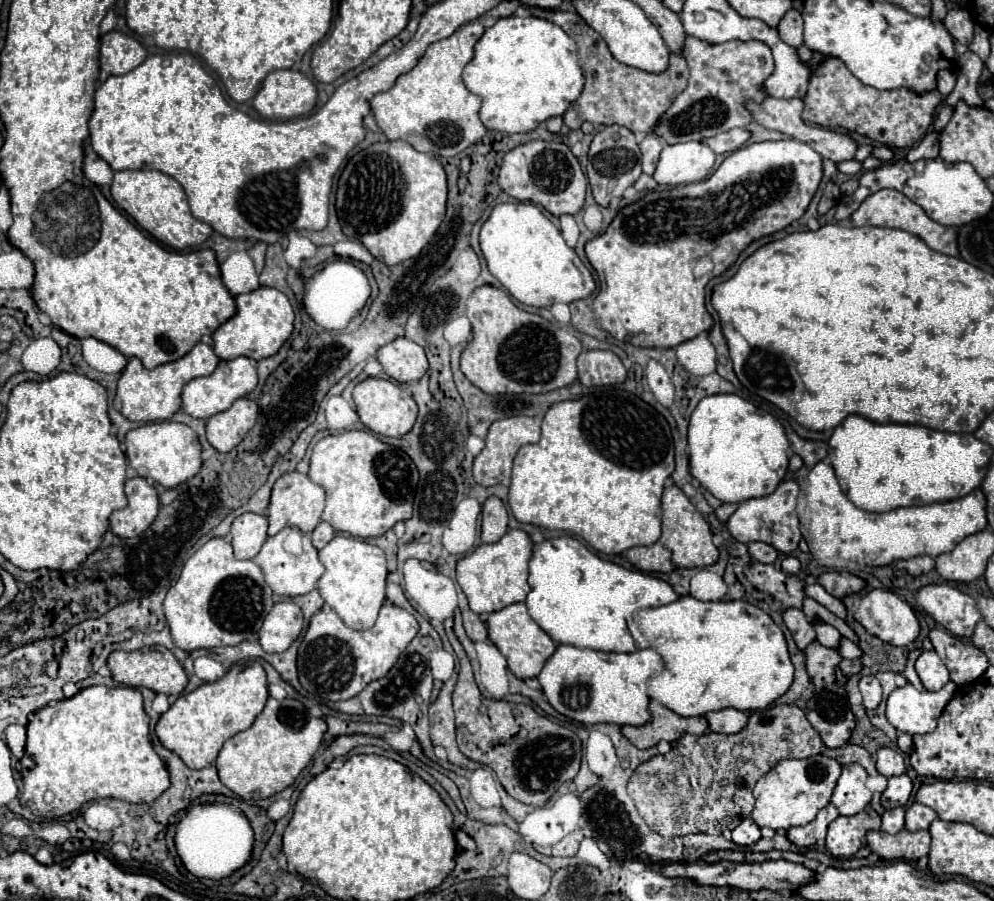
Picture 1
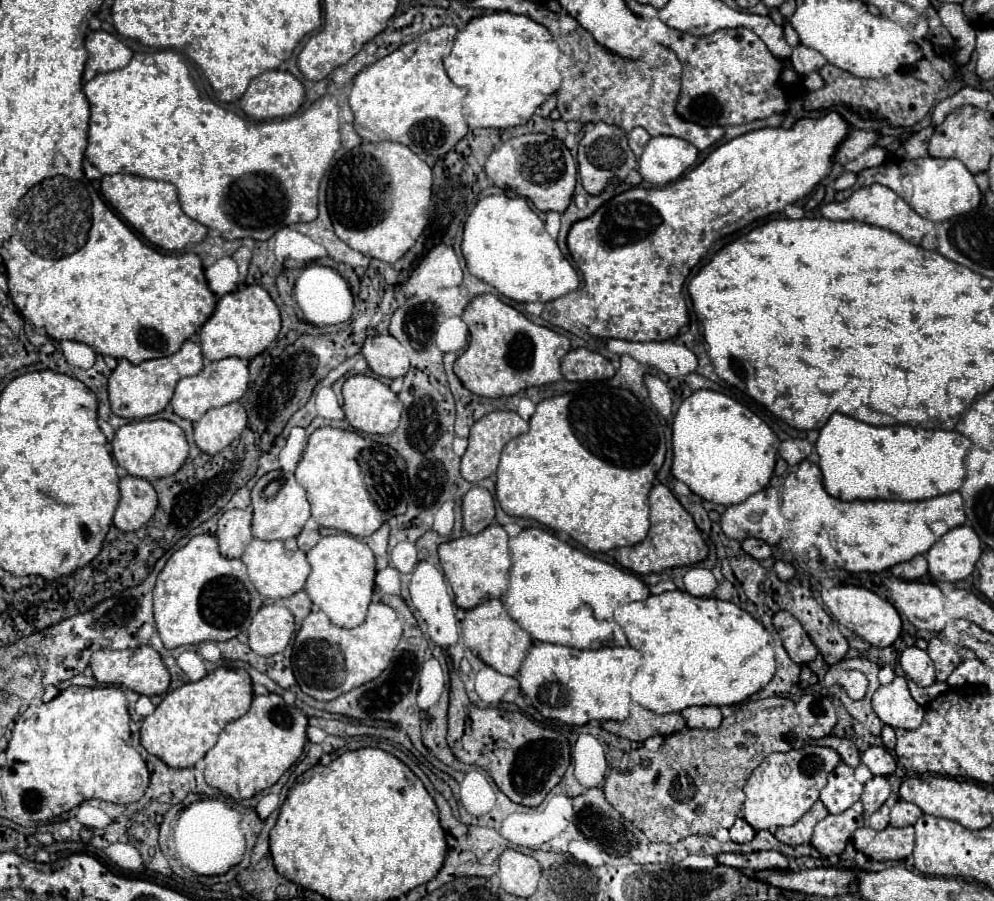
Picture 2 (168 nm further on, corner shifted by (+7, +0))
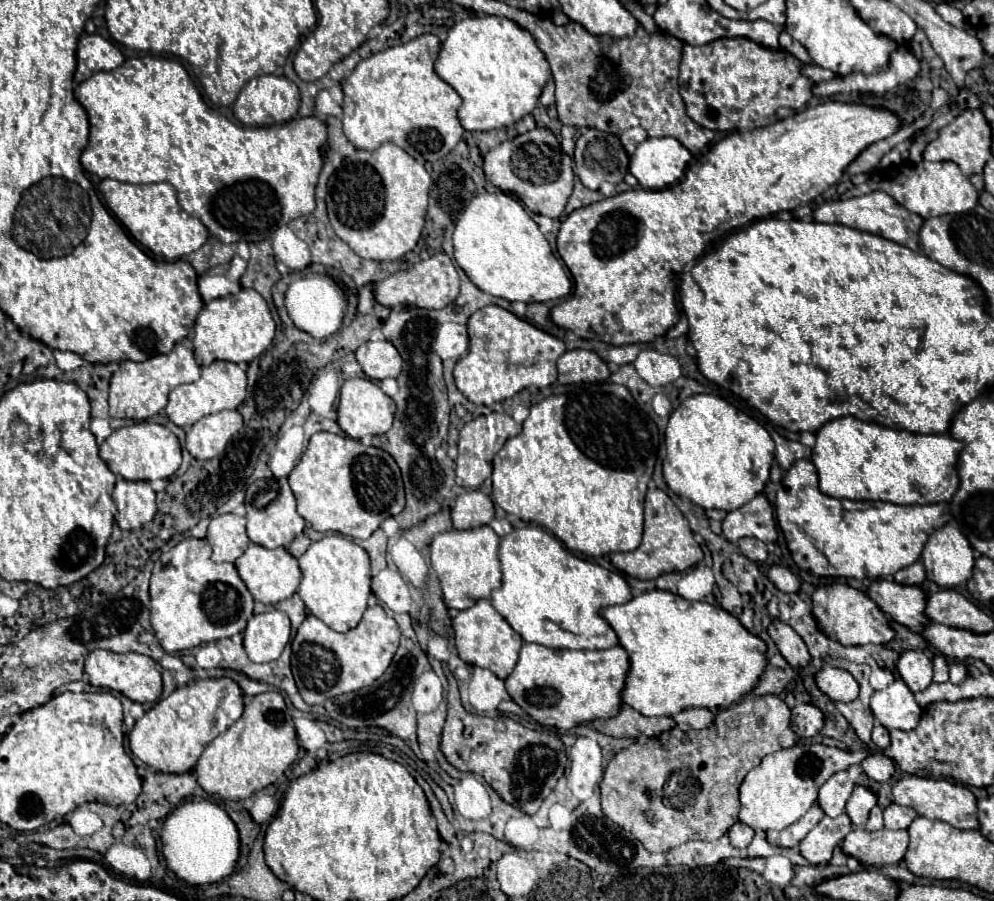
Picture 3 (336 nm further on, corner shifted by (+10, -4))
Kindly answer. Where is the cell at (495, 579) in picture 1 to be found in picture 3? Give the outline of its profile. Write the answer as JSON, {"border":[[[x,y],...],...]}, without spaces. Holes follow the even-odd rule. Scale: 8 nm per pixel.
{"border":[[[480,525],[476,529],[450,529],[436,533],[428,547],[430,567],[436,571],[442,587],[442,599],[448,609],[466,609],[468,597],[472,601],[476,599],[488,599],[494,589],[500,587],[500,567],[496,559],[498,549],[498,537],[488,525]]]}

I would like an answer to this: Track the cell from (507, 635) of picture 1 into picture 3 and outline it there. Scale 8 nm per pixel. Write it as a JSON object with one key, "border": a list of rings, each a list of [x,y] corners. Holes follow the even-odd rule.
{"border":[[[478,599],[474,601],[468,609],[454,613],[454,617],[450,619],[450,627],[454,629],[454,647],[458,657],[472,665],[472,667],[480,667],[480,669],[488,669],[490,673],[494,673],[500,679],[506,679],[516,661],[518,661],[518,651],[522,645],[522,639],[508,627],[508,623],[490,607],[488,601]]]}

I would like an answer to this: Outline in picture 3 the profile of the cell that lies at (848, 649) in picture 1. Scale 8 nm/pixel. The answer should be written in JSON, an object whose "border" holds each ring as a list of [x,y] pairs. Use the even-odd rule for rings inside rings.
{"border":[[[774,619],[768,625],[768,635],[774,641],[780,657],[790,665],[790,667],[804,667],[810,663],[810,655],[802,639],[780,619]]]}

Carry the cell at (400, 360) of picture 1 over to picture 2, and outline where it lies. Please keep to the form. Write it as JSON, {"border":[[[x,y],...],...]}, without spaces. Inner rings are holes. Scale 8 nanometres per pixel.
{"border":[[[389,333],[367,339],[361,353],[365,355],[373,373],[379,377],[389,377],[389,379],[405,377],[411,365],[407,349]]]}

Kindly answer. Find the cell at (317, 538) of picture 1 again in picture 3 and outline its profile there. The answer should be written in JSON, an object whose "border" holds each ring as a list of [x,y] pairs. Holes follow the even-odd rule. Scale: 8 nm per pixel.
{"border":[[[300,535],[300,537],[296,537],[296,539],[288,545],[288,553],[290,553],[294,559],[298,559],[298,557],[308,549],[308,545],[310,545],[310,541],[308,541],[304,535]]]}

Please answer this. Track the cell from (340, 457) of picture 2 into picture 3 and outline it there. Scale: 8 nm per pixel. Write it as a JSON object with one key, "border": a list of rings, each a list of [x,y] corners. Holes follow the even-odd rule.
{"border":[[[316,433],[310,437],[304,455],[288,475],[288,485],[296,497],[298,515],[318,533],[342,533],[354,539],[368,539],[384,519],[396,517],[404,509],[404,487],[396,461],[374,445],[334,433]]]}

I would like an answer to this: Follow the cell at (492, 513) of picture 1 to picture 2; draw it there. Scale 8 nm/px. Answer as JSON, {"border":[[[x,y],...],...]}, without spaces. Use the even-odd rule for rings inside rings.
{"border":[[[473,487],[463,499],[463,527],[477,535],[495,521],[495,499],[483,487]]]}

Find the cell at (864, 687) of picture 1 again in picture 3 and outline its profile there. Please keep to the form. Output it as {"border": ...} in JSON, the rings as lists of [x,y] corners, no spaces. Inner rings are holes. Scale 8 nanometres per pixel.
{"border":[[[822,667],[814,675],[816,687],[820,689],[822,695],[826,695],[832,701],[848,703],[858,697],[858,683],[850,677],[848,671],[842,671],[838,667]]]}

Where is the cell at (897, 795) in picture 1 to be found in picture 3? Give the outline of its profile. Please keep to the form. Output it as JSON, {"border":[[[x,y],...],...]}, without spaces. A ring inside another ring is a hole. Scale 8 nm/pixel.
{"border":[[[854,787],[848,801],[846,801],[846,815],[852,821],[854,827],[860,827],[866,823],[870,809],[876,805],[876,797],[872,791],[868,791],[866,787]]]}

